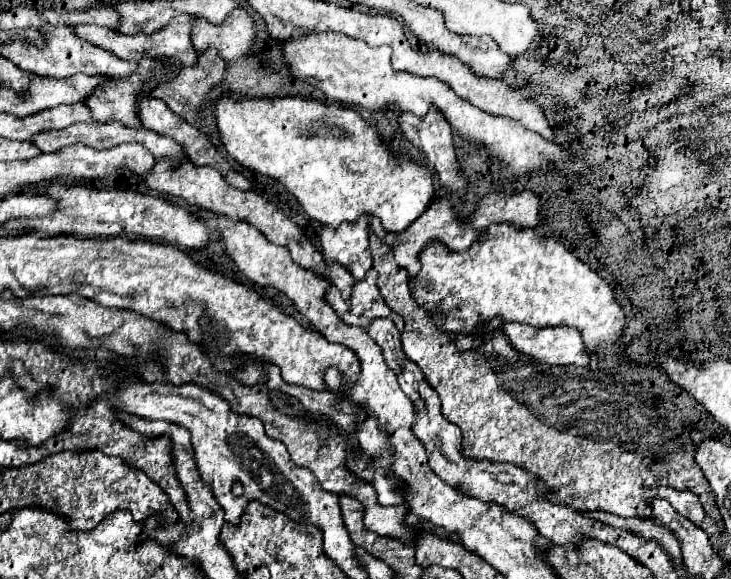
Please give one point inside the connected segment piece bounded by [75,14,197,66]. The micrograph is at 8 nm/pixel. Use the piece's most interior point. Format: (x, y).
(174, 41)

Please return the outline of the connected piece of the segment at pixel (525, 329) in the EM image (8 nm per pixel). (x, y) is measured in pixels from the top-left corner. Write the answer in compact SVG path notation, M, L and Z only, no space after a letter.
M503 324L501 332L511 340L517 352L531 356L541 364L589 366L591 356L583 352L581 334L575 328L533 328L527 324Z

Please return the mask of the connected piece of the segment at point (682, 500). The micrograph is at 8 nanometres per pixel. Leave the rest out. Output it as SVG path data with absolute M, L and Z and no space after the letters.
M661 486L657 488L657 496L671 502L671 506L683 514L687 508L689 508L689 490L675 490L675 488L667 488L667 486Z

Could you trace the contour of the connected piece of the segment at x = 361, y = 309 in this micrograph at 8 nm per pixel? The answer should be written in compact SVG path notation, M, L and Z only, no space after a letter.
M375 268L369 270L367 278L357 282L353 286L353 296L349 302L345 302L335 286L329 288L327 292L329 304L337 310L341 320L349 326L365 326L373 318L390 318L397 324L399 330L403 330L403 318L385 304L379 288L377 288L377 272Z

